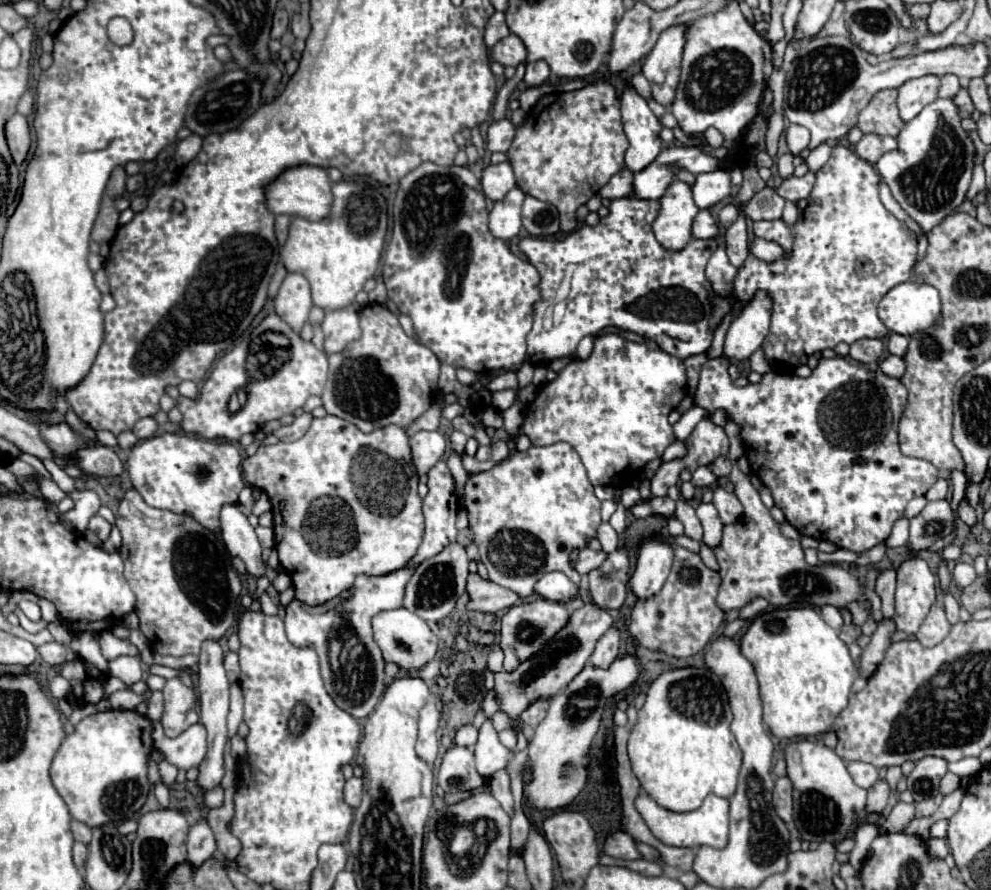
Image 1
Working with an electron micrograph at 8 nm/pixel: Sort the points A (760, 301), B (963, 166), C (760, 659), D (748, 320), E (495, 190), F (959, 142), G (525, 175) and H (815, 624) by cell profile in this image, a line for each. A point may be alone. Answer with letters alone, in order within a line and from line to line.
A D
B F
C H
E
G

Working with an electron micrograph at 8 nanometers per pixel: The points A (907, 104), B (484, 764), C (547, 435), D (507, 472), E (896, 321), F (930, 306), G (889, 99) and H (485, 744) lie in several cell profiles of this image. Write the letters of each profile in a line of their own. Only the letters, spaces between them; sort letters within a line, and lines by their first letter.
A
B H
C
D
E F
G

